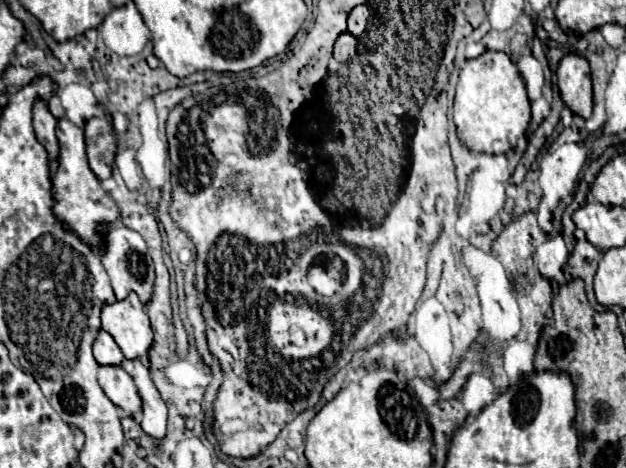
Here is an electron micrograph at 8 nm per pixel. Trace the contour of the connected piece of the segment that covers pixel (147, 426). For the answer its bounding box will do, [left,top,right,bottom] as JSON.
[122,362,168,440]

